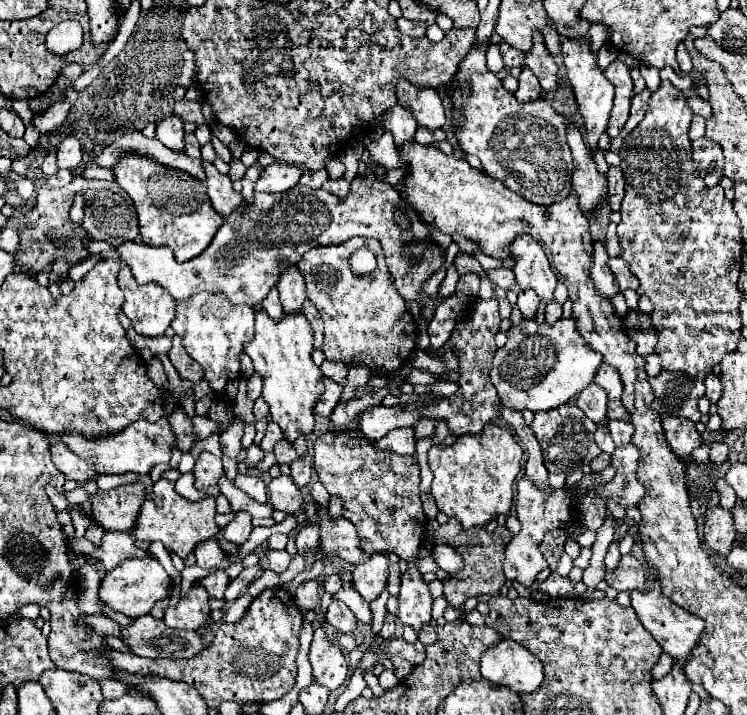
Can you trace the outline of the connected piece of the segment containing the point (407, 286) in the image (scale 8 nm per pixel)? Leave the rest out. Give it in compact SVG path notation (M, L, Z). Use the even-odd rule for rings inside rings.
M358 176L352 180L352 188L350 194L346 198L338 198L332 192L326 190L310 190L308 186L294 186L286 192L276 192L276 194L268 194L268 192L256 192L254 194L254 204L246 210L246 214L232 214L216 232L214 240L210 242L210 246L196 258L188 260L188 262L176 262L172 256L172 250L166 246L146 246L142 242L124 242L122 246L116 246L114 252L120 256L122 262L126 262L136 278L138 284L146 284L146 282L158 282L160 286L164 286L174 300L182 300L188 298L200 290L208 290L208 292L216 292L222 290L226 292L228 300L234 304L248 304L248 306L258 306L270 292L270 286L274 286L278 282L280 276L280 266L276 262L280 260L288 260L290 264L296 264L298 258L302 258L302 254L314 246L332 246L332 244L342 244L352 236L370 236L376 238L386 254L386 262L388 262L388 270L394 274L394 284L400 292L400 296L410 302L418 302L420 304L420 294L424 294L424 284L440 270L444 268L444 250L434 244L428 242L430 236L430 226L420 218L420 214L406 204L398 190L382 180L376 180L372 176ZM396 210L404 212L406 218L416 218L408 224L408 228L398 226L394 214ZM416 242L428 242L426 250L412 260L410 254L410 244Z

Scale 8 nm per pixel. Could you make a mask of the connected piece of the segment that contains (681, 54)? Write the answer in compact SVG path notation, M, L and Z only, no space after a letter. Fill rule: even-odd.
M683 42L677 46L676 58L681 71L687 75L692 70L692 61L691 56Z

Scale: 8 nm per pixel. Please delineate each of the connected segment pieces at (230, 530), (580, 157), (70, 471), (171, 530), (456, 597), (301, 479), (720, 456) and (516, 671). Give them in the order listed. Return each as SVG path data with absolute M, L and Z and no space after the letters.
M236 512L234 520L224 528L224 538L234 544L244 544L252 532L252 516L248 512Z
M568 124L568 146L574 158L574 172L572 172L572 188L578 194L578 202L582 212L588 212L606 196L606 178L598 172L592 154L588 152L580 130L574 124Z
M62 444L52 446L50 452L56 468L64 472L68 480L84 482L84 480L96 480L100 476L100 474L94 474L94 470L90 470L90 462L86 462L86 458L78 458L78 454L66 450L66 446Z
M160 478L154 484L152 492L158 500L162 500L162 506L158 506L154 500L144 500L142 502L142 510L138 512L138 524L134 526L134 530L130 530L132 538L146 540L146 542L160 540L166 546L168 552L178 554L180 558L186 558L196 548L196 544L212 538L218 532L218 526L214 522L216 500L212 496L206 496L200 502L190 502L184 496L180 496L174 490L174 482L170 482L166 478Z
M450 518L446 524L442 524L436 532L436 542L450 542L460 550L464 556L466 566L452 574L448 580L444 580L444 596L454 608L462 608L464 602L472 596L488 594L498 596L504 586L504 574L502 574L502 562L504 562L504 546L510 542L512 532L506 526L498 526L492 534L486 532L486 528L462 528L462 524L454 518Z
M304 454L304 456L300 456L300 458L296 458L292 464L290 464L290 468L292 468L292 480L296 482L296 486L298 488L304 488L304 486L308 486L308 482L310 482L310 476L312 476L312 456L310 454Z
M714 442L712 450L710 450L710 462L720 466L728 460L728 444L726 442Z
M508 638L490 646L490 650L482 654L480 674L482 678L494 682L494 686L504 684L518 694L538 690L544 678L540 660Z

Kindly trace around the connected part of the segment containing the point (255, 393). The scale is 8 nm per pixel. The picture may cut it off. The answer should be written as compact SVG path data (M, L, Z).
M252 374L252 376L248 378L246 392L248 392L248 398L252 398L252 400L260 398L260 394L262 394L262 380L258 378L258 374Z

